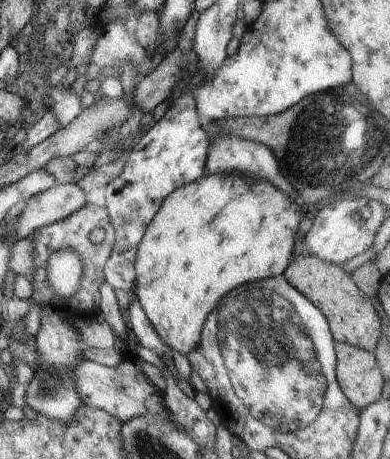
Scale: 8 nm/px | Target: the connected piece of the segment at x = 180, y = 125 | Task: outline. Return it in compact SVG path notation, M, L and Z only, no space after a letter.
M187 74L183 80L179 80L173 86L172 95L166 99L169 102L169 109L161 120L155 121L154 126L132 146L123 172L106 187L106 207L114 226L116 239L113 252L111 252L107 264L104 266L104 275L106 281L113 288L121 288L127 292L135 284L135 261L139 243L145 232L147 232L149 223L155 218L165 197L169 196L173 190L177 190L190 182L195 182L195 180L204 176L203 170L206 167L207 148L210 146L210 141L200 122L197 108L195 108L195 96L193 96L192 90L189 90L188 84L193 75Z

